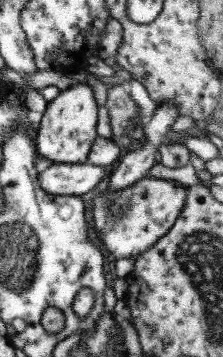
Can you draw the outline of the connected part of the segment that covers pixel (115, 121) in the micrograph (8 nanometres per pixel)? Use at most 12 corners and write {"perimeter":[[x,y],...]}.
{"perimeter":[[105,85],[110,140],[124,152],[138,150],[127,134],[138,117],[124,85]]}

